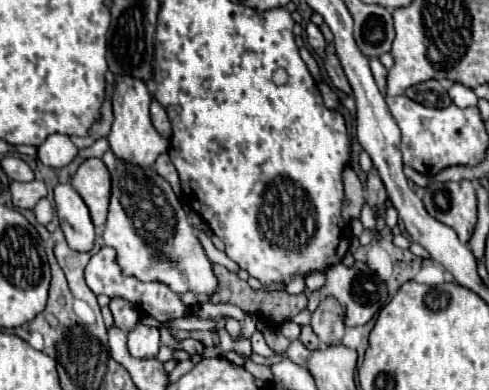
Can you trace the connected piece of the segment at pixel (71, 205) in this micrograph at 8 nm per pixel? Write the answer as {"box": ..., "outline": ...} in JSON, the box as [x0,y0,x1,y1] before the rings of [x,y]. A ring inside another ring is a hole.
{"box":[55,184,95,252],"outline":[[[57,184],[55,208],[69,248],[75,252],[91,252],[95,246],[95,226],[83,198],[69,184]]]}

